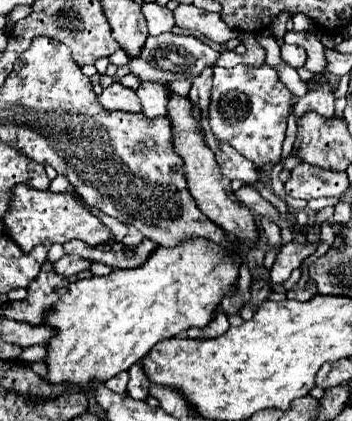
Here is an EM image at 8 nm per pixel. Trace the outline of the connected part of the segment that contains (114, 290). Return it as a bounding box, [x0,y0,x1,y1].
[45,237,245,389]

